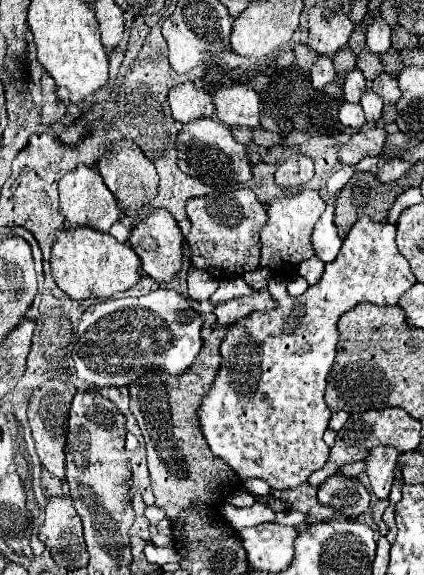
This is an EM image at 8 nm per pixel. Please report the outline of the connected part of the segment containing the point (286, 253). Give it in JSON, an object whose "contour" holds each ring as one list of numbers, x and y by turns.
{"contour":[[305,190,295,196,287,198,275,198,267,206,269,220,265,228,261,230,261,268,269,268,273,274,281,274,283,278,291,278,297,274,297,266,311,256,315,256,313,244,311,244,311,234,315,224,319,222,321,214,325,210,325,202,321,200,319,192]]}

